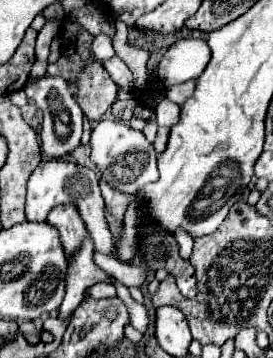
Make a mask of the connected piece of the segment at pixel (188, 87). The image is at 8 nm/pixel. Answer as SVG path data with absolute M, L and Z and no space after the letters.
M187 81L183 85L175 85L175 87L169 89L169 101L179 105L177 103L177 95L183 95L183 101L185 101L185 99L189 99L193 95L193 91L195 91L195 81Z

